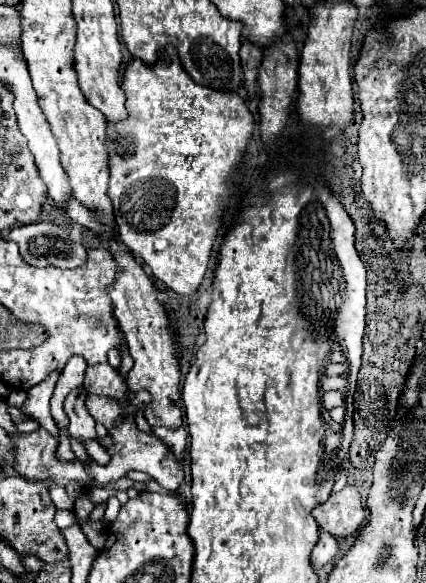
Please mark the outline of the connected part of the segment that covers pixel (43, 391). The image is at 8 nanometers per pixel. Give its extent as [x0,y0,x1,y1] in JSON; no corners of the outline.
[19,371,61,437]

